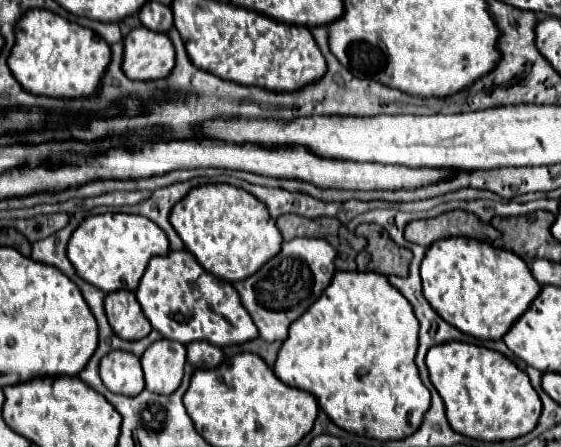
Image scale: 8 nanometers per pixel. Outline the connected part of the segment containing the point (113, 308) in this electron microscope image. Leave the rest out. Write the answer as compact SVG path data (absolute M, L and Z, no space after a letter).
M128 290L110 292L106 296L106 316L114 334L122 340L140 340L152 330L134 292Z

